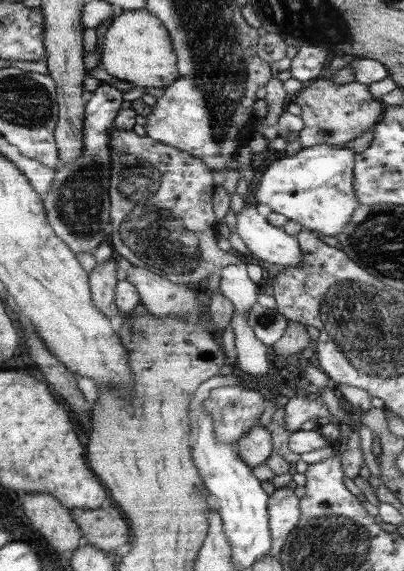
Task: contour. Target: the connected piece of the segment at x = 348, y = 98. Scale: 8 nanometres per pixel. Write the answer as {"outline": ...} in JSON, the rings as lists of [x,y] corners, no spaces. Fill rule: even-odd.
{"outline":[[[322,78],[306,83],[298,91],[295,103],[301,106],[303,129],[299,132],[299,141],[303,147],[313,147],[326,143],[327,145],[343,146],[363,132],[371,130],[381,119],[385,104],[375,98],[367,85],[353,80],[351,83],[339,85],[330,78]]]}

